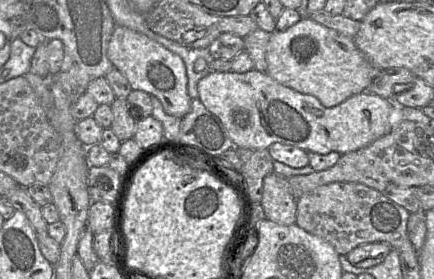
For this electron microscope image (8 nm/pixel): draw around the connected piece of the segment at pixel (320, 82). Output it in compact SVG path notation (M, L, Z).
M302 18L287 30L272 33L266 62L270 77L286 87L316 97L326 108L367 92L367 87L381 71L370 63L353 39L311 18Z

